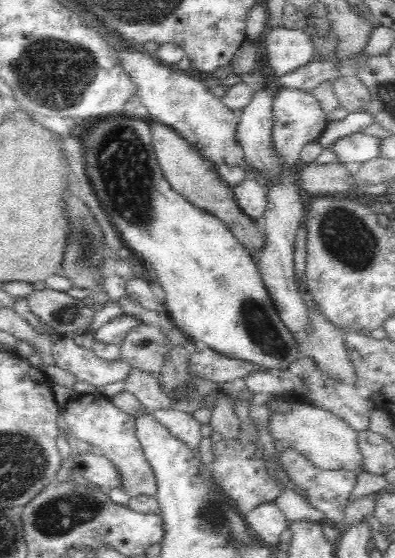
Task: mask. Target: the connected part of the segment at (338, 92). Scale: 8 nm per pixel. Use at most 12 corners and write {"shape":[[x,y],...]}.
{"shape":[[357,76],[337,78],[333,89],[348,114],[367,110],[370,93]]}

